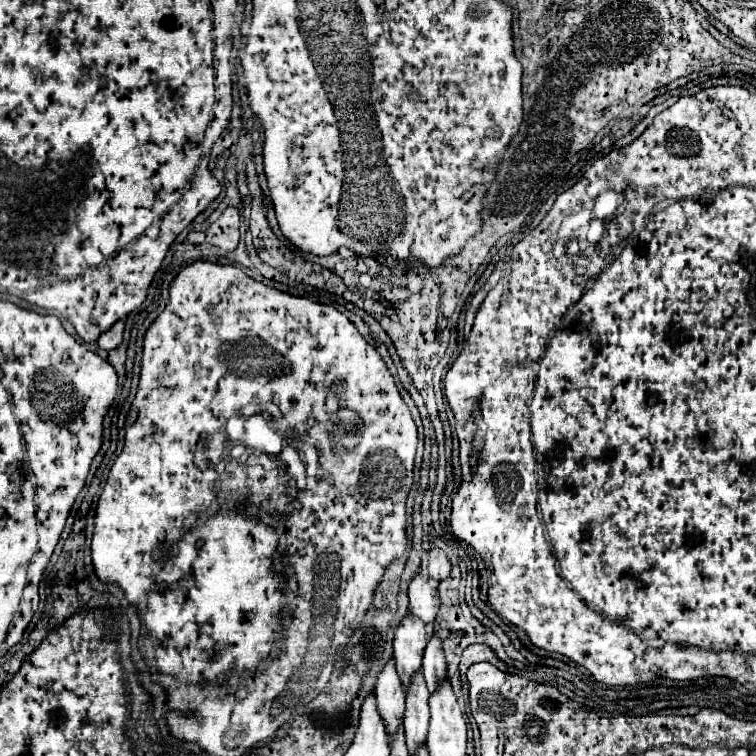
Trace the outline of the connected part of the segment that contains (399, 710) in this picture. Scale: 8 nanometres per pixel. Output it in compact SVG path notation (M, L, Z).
M393 656L387 660L383 670L377 674L375 684L377 708L385 720L385 728L389 736L403 724L403 704L405 704L405 688L395 670Z

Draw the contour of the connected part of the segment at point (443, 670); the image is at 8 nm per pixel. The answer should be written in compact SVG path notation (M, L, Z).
M431 632L431 636L429 636L421 670L423 670L423 674L425 674L429 692L431 692L431 688L435 688L435 684L439 684L439 680L443 680L443 676L447 674L447 664L445 664L445 654L443 654L443 648L441 648L441 638L439 638L435 632Z

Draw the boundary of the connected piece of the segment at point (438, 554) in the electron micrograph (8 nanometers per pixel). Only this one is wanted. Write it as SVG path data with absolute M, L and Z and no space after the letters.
M433 548L433 550L429 552L427 570L429 570L429 576L431 576L433 580L439 580L439 582L445 580L445 578L449 576L449 572L451 572L451 562L449 562L447 554L445 554L443 550L439 550L439 548Z

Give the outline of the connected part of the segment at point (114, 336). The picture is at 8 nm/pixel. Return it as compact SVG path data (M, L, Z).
M123 320L115 322L115 324L97 340L99 348L103 348L103 350L115 350L115 348L123 342L123 332L125 332L125 322L123 322Z

